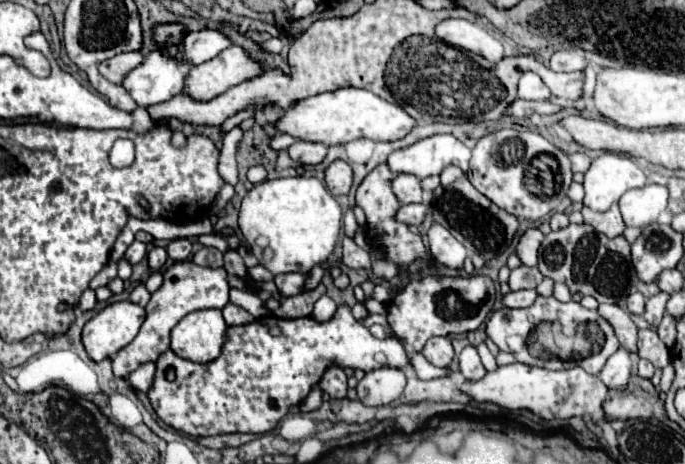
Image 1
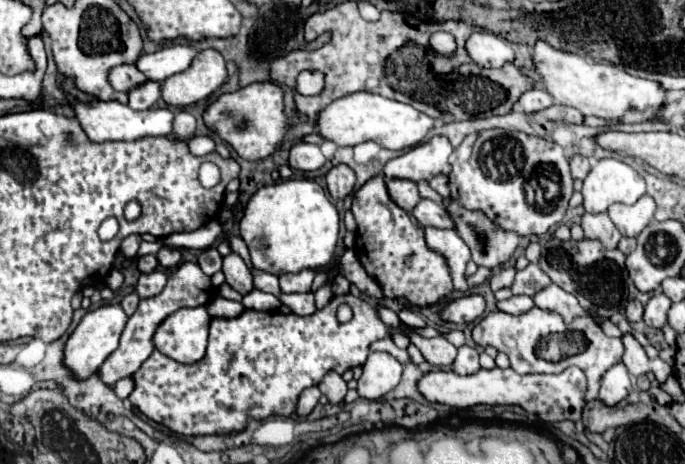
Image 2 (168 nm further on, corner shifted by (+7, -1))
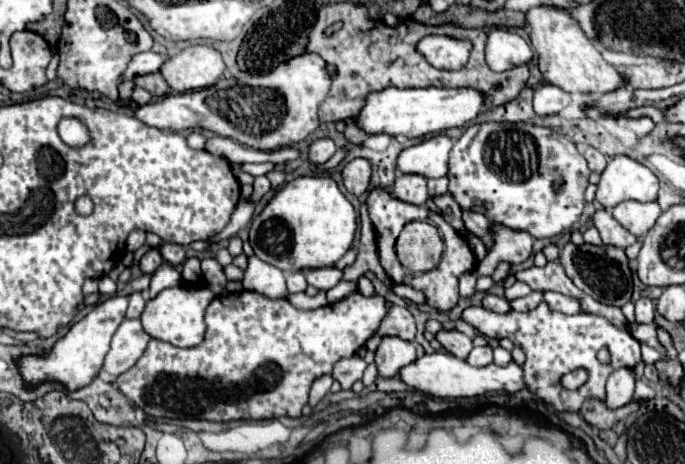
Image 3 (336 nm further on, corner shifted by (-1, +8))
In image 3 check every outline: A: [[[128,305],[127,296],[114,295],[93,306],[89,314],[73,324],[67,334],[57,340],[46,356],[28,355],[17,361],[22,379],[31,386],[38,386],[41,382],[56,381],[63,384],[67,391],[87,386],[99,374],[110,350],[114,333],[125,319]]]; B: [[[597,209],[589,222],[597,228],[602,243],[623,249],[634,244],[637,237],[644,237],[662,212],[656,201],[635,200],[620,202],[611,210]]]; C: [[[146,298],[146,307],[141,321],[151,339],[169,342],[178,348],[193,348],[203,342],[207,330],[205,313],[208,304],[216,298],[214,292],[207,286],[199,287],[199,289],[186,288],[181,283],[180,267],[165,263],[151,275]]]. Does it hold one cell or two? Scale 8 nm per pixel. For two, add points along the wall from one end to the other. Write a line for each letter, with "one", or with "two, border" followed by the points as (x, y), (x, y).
A: one
B: two, border (611, 210), (610, 213), (636, 237)
C: two, border (181, 285), (167, 287), (154, 297), (147, 298)

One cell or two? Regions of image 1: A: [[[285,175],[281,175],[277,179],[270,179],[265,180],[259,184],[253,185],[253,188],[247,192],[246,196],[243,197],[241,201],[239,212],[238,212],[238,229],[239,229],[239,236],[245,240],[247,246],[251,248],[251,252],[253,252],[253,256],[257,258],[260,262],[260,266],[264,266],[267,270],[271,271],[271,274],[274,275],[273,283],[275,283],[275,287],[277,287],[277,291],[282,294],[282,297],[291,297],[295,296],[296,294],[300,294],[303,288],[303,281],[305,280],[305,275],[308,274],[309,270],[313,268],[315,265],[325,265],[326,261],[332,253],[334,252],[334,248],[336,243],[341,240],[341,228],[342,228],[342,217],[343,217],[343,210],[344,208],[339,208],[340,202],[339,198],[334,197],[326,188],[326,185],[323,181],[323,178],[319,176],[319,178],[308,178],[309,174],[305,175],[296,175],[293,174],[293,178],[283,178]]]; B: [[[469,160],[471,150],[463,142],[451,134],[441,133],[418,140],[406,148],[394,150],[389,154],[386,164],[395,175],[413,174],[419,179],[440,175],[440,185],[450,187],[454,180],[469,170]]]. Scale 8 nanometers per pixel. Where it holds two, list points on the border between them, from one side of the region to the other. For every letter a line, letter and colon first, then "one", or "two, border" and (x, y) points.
A: two, border (274, 275), (285, 272), (297, 272), (304, 275)
B: two, border (464, 172), (456, 165), (448, 164), (440, 172), (440, 175)

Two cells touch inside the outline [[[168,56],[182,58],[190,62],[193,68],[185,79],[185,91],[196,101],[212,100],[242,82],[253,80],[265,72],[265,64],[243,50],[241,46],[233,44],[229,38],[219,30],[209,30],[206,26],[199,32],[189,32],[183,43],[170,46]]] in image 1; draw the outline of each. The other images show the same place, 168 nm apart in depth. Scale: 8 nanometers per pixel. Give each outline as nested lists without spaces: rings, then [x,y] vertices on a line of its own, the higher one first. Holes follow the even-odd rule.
[[[206,26],[199,32],[189,32],[183,43],[178,46],[170,46],[168,56],[182,58],[190,62],[192,66],[203,64],[221,54],[223,50],[231,46],[233,42],[219,30],[209,30]]]
[[[232,44],[227,47],[221,54],[206,60],[203,64],[193,66],[189,72],[187,79],[185,79],[185,91],[191,98],[196,101],[208,101],[212,100],[216,96],[220,96],[225,93],[226,90],[234,88],[242,82],[247,80],[253,80],[257,76],[261,76],[265,72],[265,64],[257,58],[247,53],[247,50],[243,50],[241,46]]]

